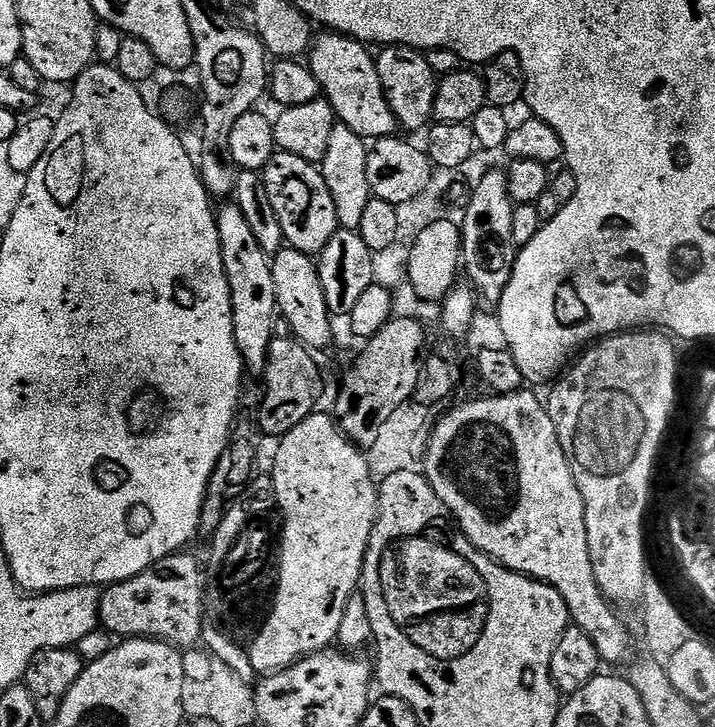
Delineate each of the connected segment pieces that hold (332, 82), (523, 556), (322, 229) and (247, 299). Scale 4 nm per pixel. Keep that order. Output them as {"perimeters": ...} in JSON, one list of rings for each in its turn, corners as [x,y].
{"perimeters":[[[[339,34],[317,35],[310,49],[310,67],[318,78],[323,99],[336,111],[336,119],[366,142],[375,142],[387,136],[396,136],[396,115],[390,110],[386,94],[382,90],[382,78],[378,78],[376,56],[359,40]]],[[[517,390],[505,392],[503,394],[488,394],[485,400],[468,400],[465,404],[460,404],[457,408],[452,408],[436,424],[436,429],[427,437],[428,453],[424,456],[424,466],[422,472],[428,477],[430,486],[434,488],[434,493],[449,508],[462,532],[468,541],[478,550],[482,550],[492,560],[509,568],[511,572],[521,572],[524,576],[531,576],[534,580],[540,580],[543,584],[549,584],[558,594],[562,594],[562,602],[566,602],[568,615],[571,623],[594,642],[594,650],[598,650],[601,661],[605,665],[620,664],[632,652],[632,638],[628,634],[627,628],[620,621],[620,616],[615,607],[610,603],[604,591],[598,586],[594,578],[594,566],[590,562],[590,542],[586,538],[586,510],[582,502],[582,494],[578,490],[578,482],[574,482],[574,474],[568,465],[566,454],[562,450],[562,442],[558,442],[558,430],[554,430],[554,422],[550,418],[545,401],[535,396],[532,390]]],[[[277,151],[262,169],[266,194],[274,205],[274,214],[282,222],[282,234],[287,247],[313,258],[319,257],[330,238],[340,228],[338,214],[334,210],[334,198],[330,198],[330,186],[326,186],[323,171],[317,165],[298,158],[298,154]]],[[[234,202],[219,207],[216,215],[219,244],[222,246],[223,266],[227,274],[227,282],[231,290],[231,310],[234,318],[234,338],[238,343],[240,356],[243,358],[245,371],[251,377],[261,377],[268,365],[269,347],[275,340],[275,325],[278,318],[277,290],[274,288],[274,276],[271,259],[265,254],[255,239],[251,227],[247,225],[242,210]]]]}

